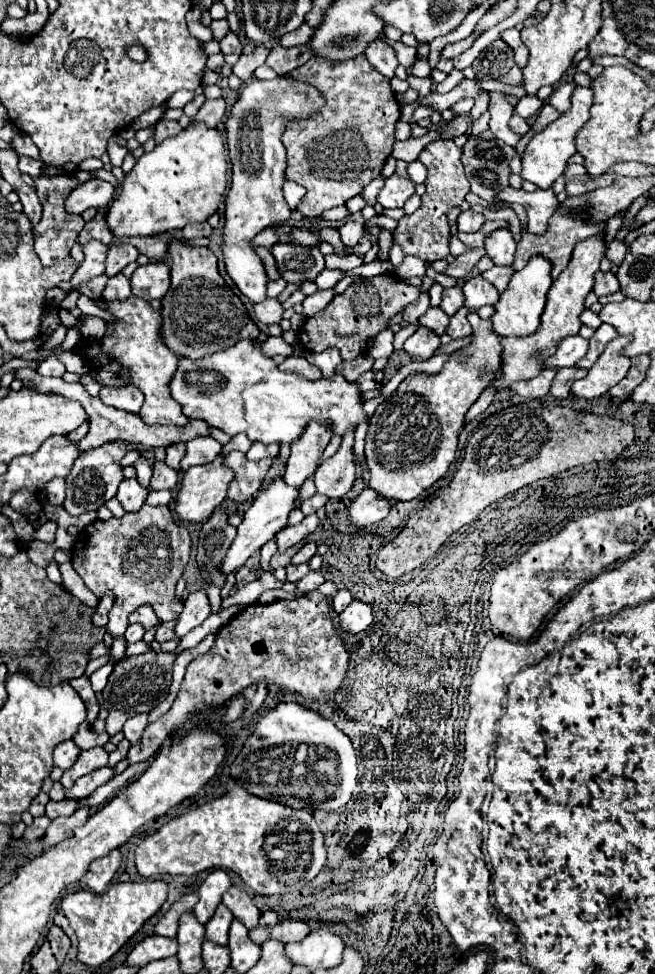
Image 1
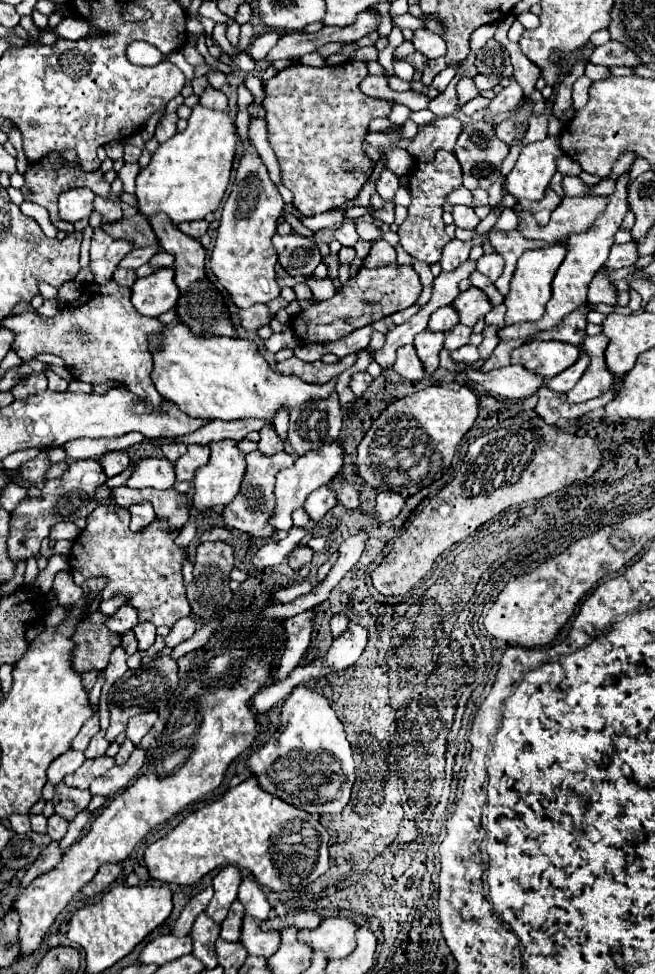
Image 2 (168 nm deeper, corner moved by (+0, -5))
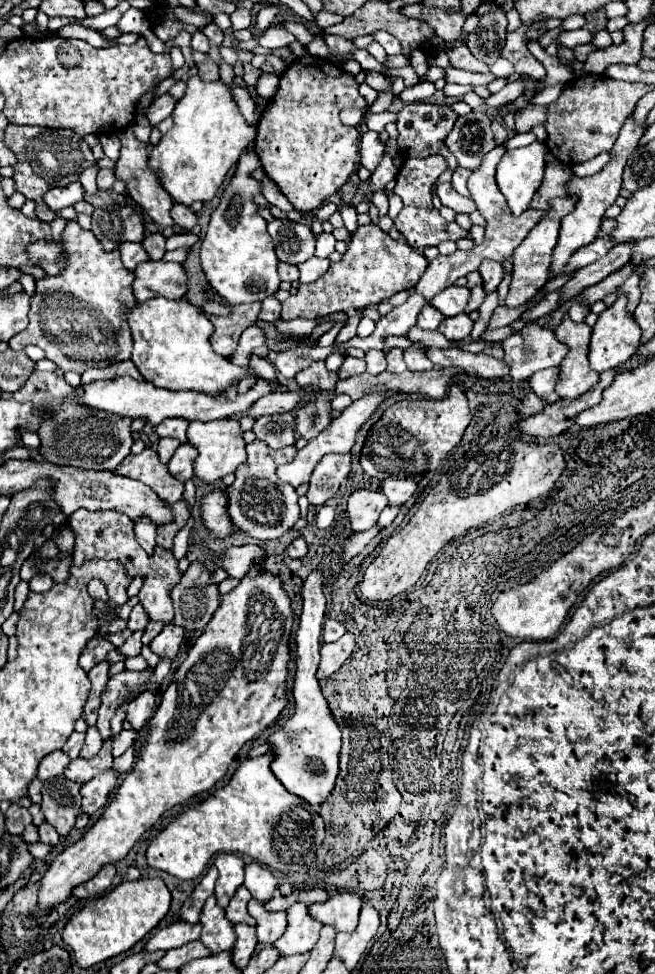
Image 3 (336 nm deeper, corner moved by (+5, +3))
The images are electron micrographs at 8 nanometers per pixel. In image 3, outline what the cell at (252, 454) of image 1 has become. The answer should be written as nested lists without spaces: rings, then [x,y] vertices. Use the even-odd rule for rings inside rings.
[[[283,412],[283,414],[261,416],[255,422],[253,432],[255,432],[257,440],[265,442],[273,450],[291,446],[291,444],[295,444],[295,414]]]

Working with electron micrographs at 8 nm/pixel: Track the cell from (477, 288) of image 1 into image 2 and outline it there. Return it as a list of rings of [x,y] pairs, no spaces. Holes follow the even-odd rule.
[[[470,286],[466,292],[462,292],[452,306],[458,310],[460,322],[466,324],[466,326],[470,326],[470,328],[476,324],[476,320],[480,316],[484,316],[486,312],[492,310],[490,300],[484,296],[482,290],[478,290],[474,286]]]

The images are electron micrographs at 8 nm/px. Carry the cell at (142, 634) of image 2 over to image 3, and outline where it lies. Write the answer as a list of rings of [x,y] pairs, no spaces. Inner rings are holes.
[[[133,632],[133,636],[131,638],[127,638],[125,640],[125,644],[121,646],[121,648],[117,648],[117,652],[119,654],[123,654],[125,658],[129,658],[129,656],[139,656],[141,654],[141,636],[143,636],[143,632]]]

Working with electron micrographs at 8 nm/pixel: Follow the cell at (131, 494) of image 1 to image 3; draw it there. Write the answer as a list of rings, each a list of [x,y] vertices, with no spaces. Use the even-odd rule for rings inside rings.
[[[147,518],[135,522],[135,536],[137,536],[137,542],[143,546],[143,550],[145,550],[149,556],[153,556],[155,546],[157,546],[157,544],[155,544],[157,530],[155,530],[155,526],[151,526],[151,524],[147,522]]]

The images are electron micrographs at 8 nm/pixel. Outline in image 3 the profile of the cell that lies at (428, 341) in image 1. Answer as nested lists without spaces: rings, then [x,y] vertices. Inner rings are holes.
[[[391,350],[387,354],[387,372],[405,372],[405,362],[403,362],[403,352],[401,350]]]

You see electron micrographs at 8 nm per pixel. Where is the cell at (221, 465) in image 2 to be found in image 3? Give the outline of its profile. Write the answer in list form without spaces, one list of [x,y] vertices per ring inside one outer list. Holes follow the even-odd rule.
[[[223,418],[223,420],[211,420],[211,422],[191,422],[187,430],[187,442],[197,448],[199,456],[193,464],[197,478],[203,482],[215,482],[223,478],[229,472],[235,472],[237,466],[247,460],[245,452],[245,440],[243,440],[243,430],[239,428],[237,420]]]

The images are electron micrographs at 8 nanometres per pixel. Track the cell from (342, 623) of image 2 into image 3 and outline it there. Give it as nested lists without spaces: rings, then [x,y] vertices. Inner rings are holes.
[[[329,618],[323,626],[323,642],[335,642],[345,634],[345,626],[333,618]]]

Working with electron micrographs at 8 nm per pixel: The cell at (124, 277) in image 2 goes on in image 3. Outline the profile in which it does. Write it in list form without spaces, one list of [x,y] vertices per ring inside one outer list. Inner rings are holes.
[[[123,242],[123,246],[119,246],[121,250],[121,258],[123,258],[123,264],[129,268],[129,270],[135,270],[135,266],[139,262],[145,262],[149,260],[147,252],[143,250],[141,244],[133,244],[133,242]]]

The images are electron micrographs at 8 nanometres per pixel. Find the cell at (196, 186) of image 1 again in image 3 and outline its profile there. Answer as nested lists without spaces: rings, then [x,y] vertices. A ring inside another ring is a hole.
[[[191,76],[183,98],[177,102],[173,126],[161,136],[161,142],[151,148],[149,166],[159,174],[163,188],[175,202],[191,206],[193,202],[207,202],[215,196],[225,180],[229,168],[237,164],[243,150],[253,142],[255,128],[251,128],[239,112],[233,90],[223,80],[205,82]]]

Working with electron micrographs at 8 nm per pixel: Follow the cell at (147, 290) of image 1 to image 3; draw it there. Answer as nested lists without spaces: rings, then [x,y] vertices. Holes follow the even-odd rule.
[[[141,262],[135,268],[133,294],[137,302],[145,302],[149,298],[169,298],[179,300],[187,294],[187,274],[181,264],[175,262]]]

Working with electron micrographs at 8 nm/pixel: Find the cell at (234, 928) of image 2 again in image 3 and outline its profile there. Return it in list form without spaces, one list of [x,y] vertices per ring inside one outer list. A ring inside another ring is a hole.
[[[241,886],[241,888],[235,892],[235,896],[231,898],[229,906],[225,908],[227,918],[229,918],[233,924],[245,922],[245,924],[249,924],[249,926],[255,926],[255,918],[251,918],[249,912],[247,912],[247,902],[249,902],[249,900],[251,900],[249,890],[247,890],[245,886]]]

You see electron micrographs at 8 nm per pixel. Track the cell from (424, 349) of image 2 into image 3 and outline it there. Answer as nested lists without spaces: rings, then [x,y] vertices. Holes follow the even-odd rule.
[[[417,344],[415,350],[407,350],[407,354],[405,354],[405,364],[407,364],[407,370],[411,370],[411,372],[433,368],[433,362],[423,354],[423,350],[419,350],[419,346],[421,344]]]

